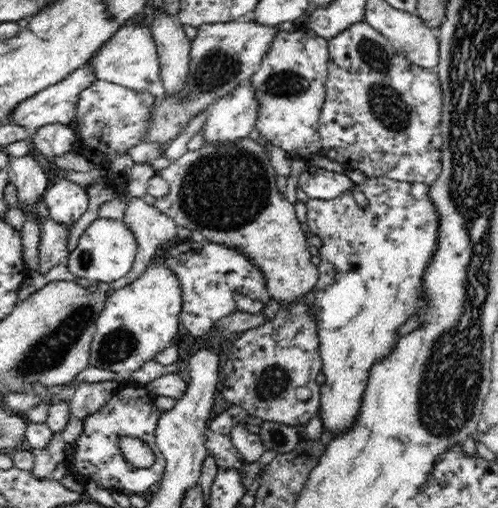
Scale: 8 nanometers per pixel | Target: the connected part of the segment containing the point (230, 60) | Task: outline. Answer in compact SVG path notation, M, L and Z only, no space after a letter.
M250 18L198 27L195 37L190 41L189 86L185 87L183 93L165 93L155 99L142 143L159 144L164 148L177 139L191 119L252 77L277 34L276 27L261 25Z

